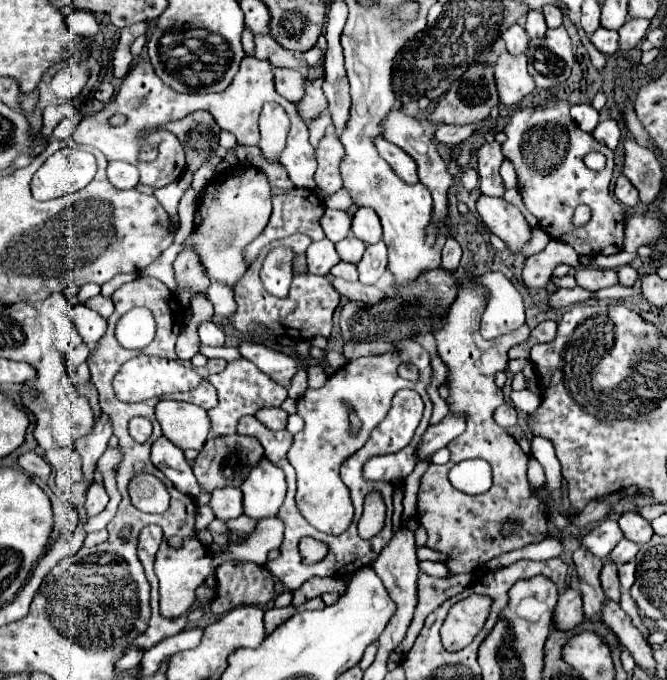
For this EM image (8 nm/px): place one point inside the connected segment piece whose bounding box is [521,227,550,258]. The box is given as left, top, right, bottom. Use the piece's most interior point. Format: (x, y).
(540, 239)

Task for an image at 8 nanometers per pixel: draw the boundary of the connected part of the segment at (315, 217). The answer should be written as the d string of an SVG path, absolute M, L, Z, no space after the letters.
M293 188L285 194L279 194L279 196L273 196L273 214L271 214L271 220L267 224L267 228L261 232L259 238L255 238L247 248L245 248L245 256L247 256L247 264L251 264L257 254L261 252L263 246L267 246L269 242L273 240L279 240L279 238L287 238L295 232L301 232L301 234L307 234L311 240L323 240L325 234L323 234L323 228L319 224L321 216L325 212L325 204L323 200L315 194L315 190L307 190L307 188Z

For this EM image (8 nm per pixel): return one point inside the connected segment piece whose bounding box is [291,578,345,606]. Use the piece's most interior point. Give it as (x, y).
(313, 587)

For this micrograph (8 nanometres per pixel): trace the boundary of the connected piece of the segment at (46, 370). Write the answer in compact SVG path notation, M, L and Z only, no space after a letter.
M51 352L49 356L45 356L35 368L39 376L31 382L25 382L21 390L25 408L29 408L37 416L33 434L43 448L44 456L45 452L51 452L51 448L75 448L77 438L89 434L93 428L93 410L87 398L81 396L73 386L65 368L65 358L59 352Z

